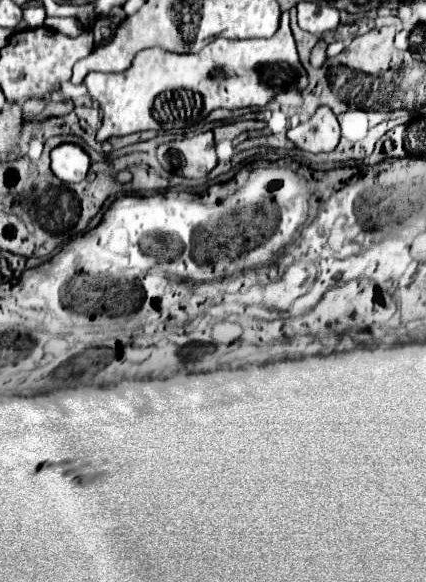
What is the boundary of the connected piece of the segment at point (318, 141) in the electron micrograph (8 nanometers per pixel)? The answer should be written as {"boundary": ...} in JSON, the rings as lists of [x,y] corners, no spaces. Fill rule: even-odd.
{"boundary":[[[319,108],[307,122],[287,132],[287,138],[305,152],[333,152],[339,144],[339,122],[331,108]]]}

